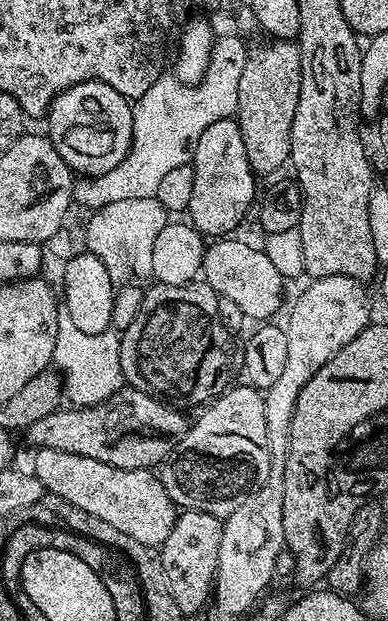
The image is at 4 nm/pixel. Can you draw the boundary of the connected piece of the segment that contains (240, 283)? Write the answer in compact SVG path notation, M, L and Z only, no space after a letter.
M225 237L215 240L205 248L201 267L203 282L212 287L219 297L232 300L239 304L249 320L269 320L282 303L282 285L284 278L279 269L266 254L263 248L258 248L236 240L236 237Z

